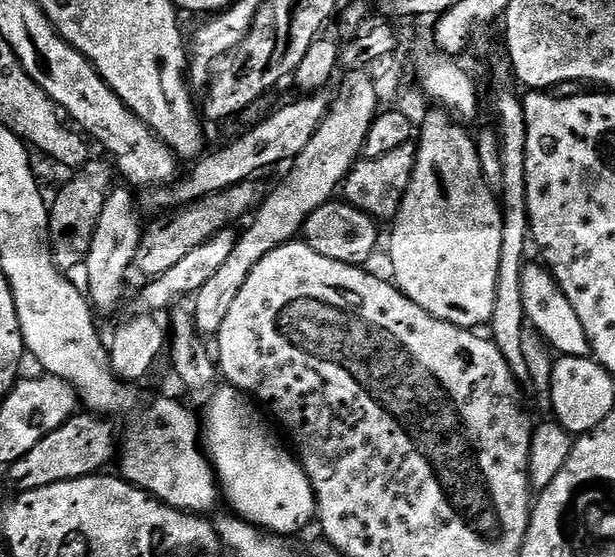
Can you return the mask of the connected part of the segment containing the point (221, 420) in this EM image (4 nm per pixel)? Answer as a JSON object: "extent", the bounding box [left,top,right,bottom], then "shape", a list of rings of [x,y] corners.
{"extent":[203,383,317,535],"shape":[[[225,383],[214,388],[209,399],[209,406],[205,409],[205,421],[203,417],[203,449],[214,473],[217,474],[224,500],[226,497],[230,507],[233,508],[230,510],[241,520],[248,521],[250,525],[269,535],[297,533],[300,529],[307,528],[309,524],[312,526],[317,516],[317,500],[301,462],[284,444],[281,446],[269,434],[268,427],[257,418],[258,410],[251,404],[250,398],[241,390]]]}

